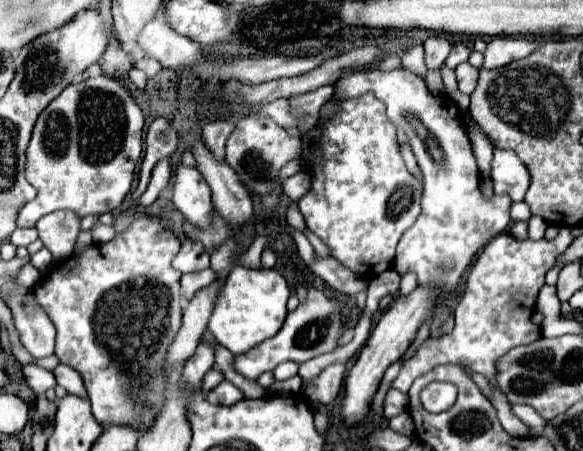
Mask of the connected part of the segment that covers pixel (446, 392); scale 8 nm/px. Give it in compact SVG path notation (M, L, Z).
M429 383L421 389L421 403L429 413L441 413L447 411L457 397L455 385L451 383Z

